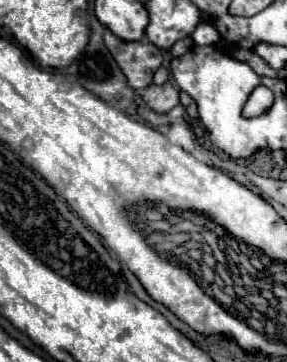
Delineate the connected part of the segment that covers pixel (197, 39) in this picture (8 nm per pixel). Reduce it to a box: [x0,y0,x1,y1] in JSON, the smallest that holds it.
[191,22,221,46]

